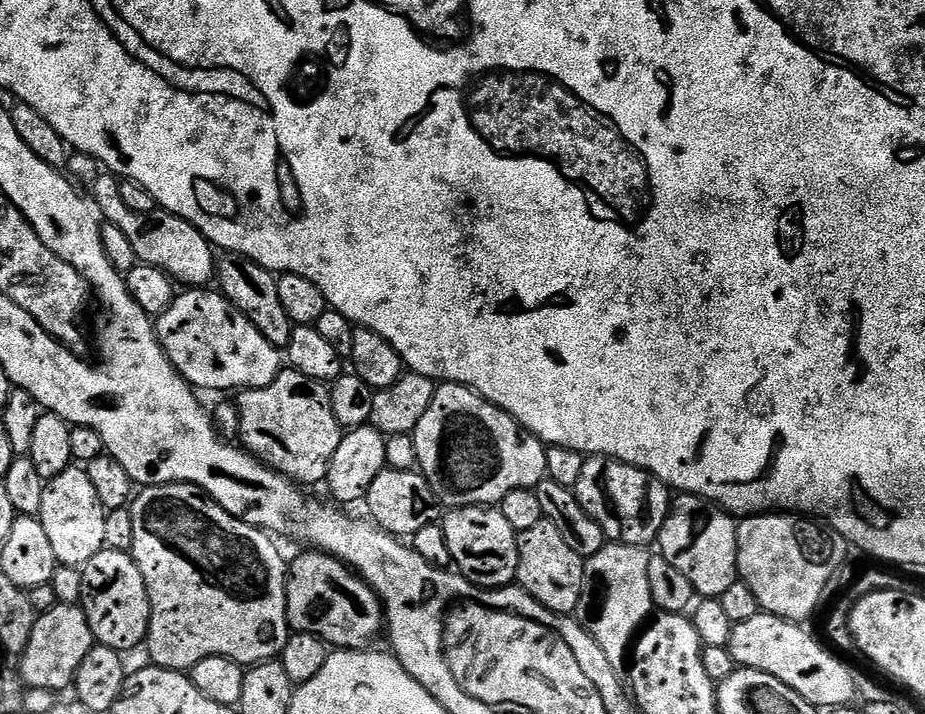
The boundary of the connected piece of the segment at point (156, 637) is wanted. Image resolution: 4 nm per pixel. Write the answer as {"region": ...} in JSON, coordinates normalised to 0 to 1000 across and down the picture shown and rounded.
{"region":[[[161,678],[146,690],[141,707],[145,725],[145,759],[142,776],[147,784],[149,798],[154,798],[154,810],[158,815],[158,826],[162,832],[162,882],[158,898],[160,919],[171,936],[182,936],[185,941],[206,938],[218,922],[239,919],[253,927],[271,933],[285,930],[289,924],[297,924],[309,905],[314,881],[311,877],[311,796],[307,779],[298,769],[299,758],[284,739],[276,739],[249,720],[235,700],[217,686],[213,678]]]}

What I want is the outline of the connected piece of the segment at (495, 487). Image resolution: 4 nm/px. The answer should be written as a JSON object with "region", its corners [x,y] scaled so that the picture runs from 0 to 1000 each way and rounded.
{"region":[[[477,536],[465,563],[465,574],[461,574],[461,580],[456,580],[456,591],[452,591],[452,597],[443,609],[448,619],[448,630],[452,630],[453,661],[465,675],[471,699],[484,714],[490,711],[526,711],[529,709],[539,709],[543,697],[547,697],[547,692],[551,692],[554,686],[569,686],[570,683],[578,686],[592,664],[590,658],[592,627],[588,620],[577,608],[573,608],[573,602],[565,599],[551,580],[547,580],[542,571],[534,569],[529,560],[517,553],[512,545],[504,542],[503,538]]]}

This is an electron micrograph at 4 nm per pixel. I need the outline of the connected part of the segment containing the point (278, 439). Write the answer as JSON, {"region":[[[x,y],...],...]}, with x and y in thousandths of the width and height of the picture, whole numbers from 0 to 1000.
{"region":[[[305,518],[301,529],[292,535],[292,541],[263,545],[253,562],[259,577],[257,616],[267,632],[321,679],[330,681],[329,678],[342,678],[345,672],[346,676],[354,674],[357,647],[361,641],[361,630],[365,630],[370,609],[370,598],[361,580],[356,539],[339,529],[331,529],[331,524]]]}

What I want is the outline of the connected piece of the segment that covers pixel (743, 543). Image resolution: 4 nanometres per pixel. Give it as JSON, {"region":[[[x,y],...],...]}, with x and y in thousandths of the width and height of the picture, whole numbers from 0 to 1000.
{"region":[[[865,720],[805,723],[796,742],[799,811],[815,826],[815,838],[819,838],[825,856],[857,871],[874,871],[869,868],[881,860],[882,850],[891,840],[895,817],[911,793],[917,772],[912,752]]]}

